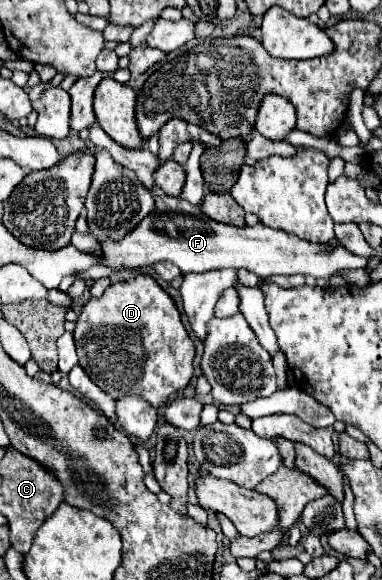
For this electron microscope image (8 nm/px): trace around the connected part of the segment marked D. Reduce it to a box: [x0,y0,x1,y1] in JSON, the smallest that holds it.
[74,274,194,408]

